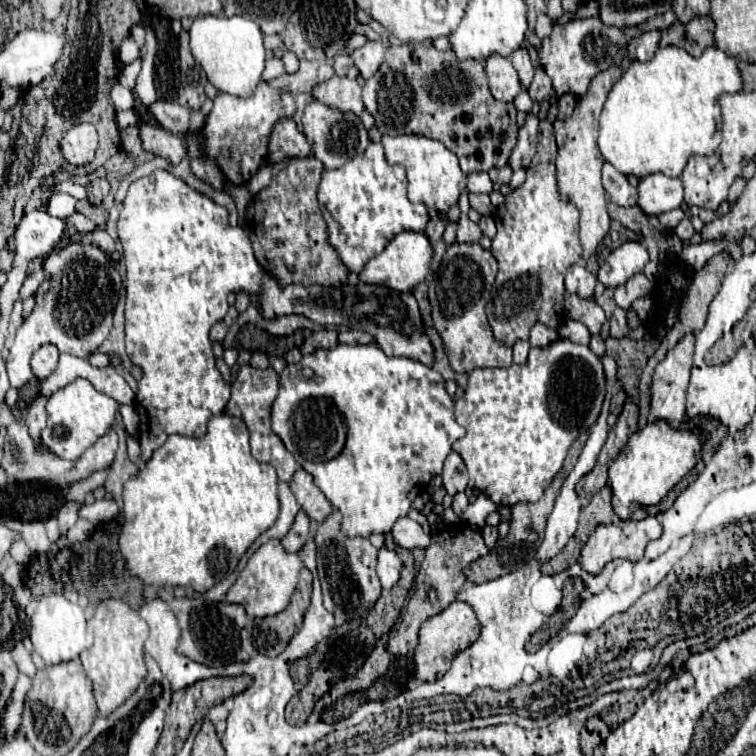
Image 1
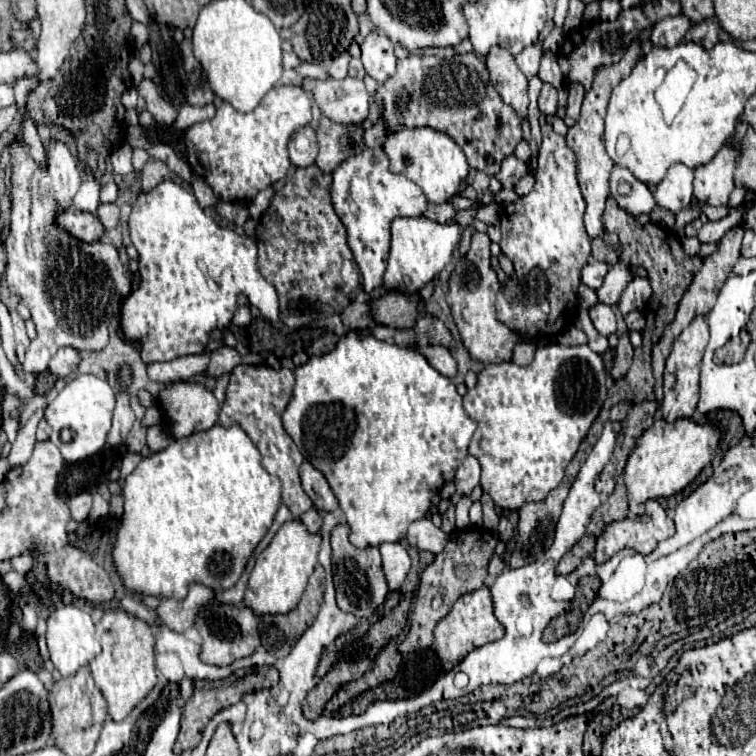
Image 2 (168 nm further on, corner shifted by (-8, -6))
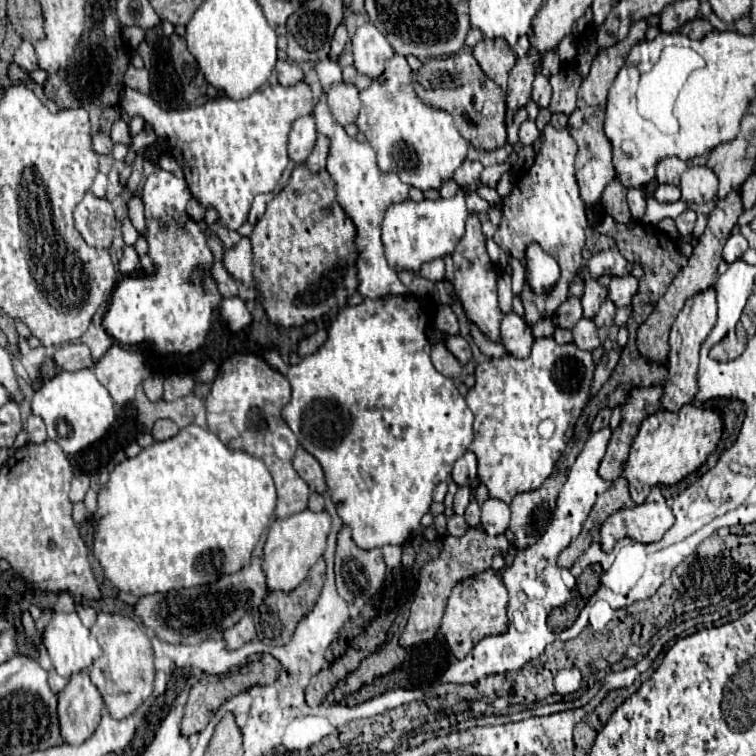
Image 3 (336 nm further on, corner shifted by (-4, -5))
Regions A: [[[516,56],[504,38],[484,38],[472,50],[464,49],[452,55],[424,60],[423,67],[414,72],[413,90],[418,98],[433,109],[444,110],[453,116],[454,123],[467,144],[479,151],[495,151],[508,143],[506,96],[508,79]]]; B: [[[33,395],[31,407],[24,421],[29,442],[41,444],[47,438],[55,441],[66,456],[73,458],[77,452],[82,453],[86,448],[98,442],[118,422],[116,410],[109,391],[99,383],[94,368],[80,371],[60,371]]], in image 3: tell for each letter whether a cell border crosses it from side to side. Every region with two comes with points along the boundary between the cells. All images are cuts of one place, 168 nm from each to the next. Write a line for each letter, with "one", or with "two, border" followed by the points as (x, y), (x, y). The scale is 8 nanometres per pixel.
A: two, border (472, 50), (471, 52), (478, 66), (500, 88), (505, 96)
B: two, border (30, 413), (36, 414), (41, 419), (48, 437)

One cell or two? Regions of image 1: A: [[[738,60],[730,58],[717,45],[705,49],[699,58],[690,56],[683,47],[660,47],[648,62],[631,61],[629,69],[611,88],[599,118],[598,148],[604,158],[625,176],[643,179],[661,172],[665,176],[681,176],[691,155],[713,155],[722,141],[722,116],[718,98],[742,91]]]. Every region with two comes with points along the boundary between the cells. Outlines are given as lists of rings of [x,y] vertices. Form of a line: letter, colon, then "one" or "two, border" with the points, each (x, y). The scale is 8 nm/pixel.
A: one

